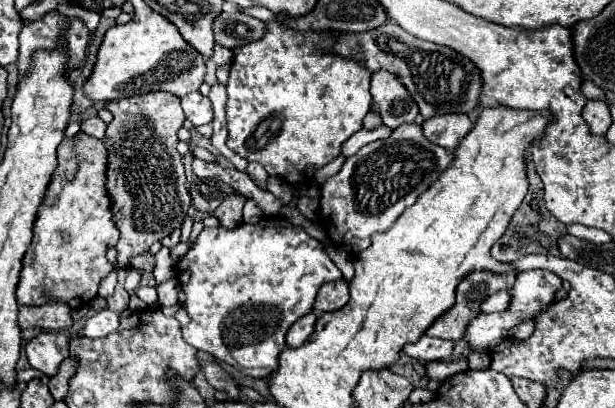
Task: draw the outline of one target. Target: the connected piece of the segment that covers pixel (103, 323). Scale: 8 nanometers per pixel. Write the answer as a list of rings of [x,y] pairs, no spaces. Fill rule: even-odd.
[[[100,310],[92,314],[82,328],[82,334],[88,338],[104,338],[106,334],[114,332],[118,328],[118,314],[112,310]]]

